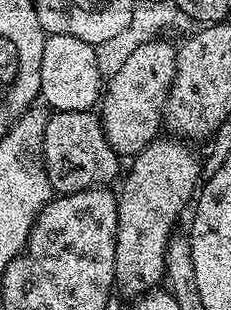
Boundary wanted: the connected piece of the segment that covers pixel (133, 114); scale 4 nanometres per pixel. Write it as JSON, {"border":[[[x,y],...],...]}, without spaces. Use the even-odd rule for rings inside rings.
{"border":[[[158,36],[141,44],[131,56],[126,57],[125,64],[106,79],[101,95],[101,121],[109,144],[120,156],[139,154],[150,142],[160,137],[164,129],[163,109],[175,75],[177,46],[174,41],[162,40]]]}

